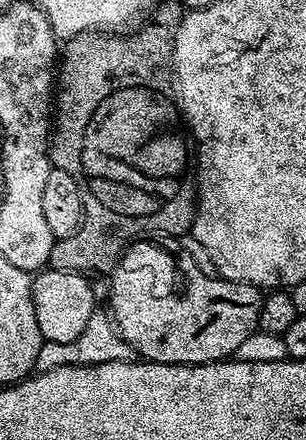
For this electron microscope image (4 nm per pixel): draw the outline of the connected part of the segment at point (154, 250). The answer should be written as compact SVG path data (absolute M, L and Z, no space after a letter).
M137 240L120 255L117 267L113 269L109 282L109 306L117 330L131 344L134 355L146 362L198 366L204 362L223 362L236 355L239 344L257 330L261 311L262 287L232 282L220 276L203 276L193 270L185 282L185 291L177 294L177 266L173 258L153 240Z

